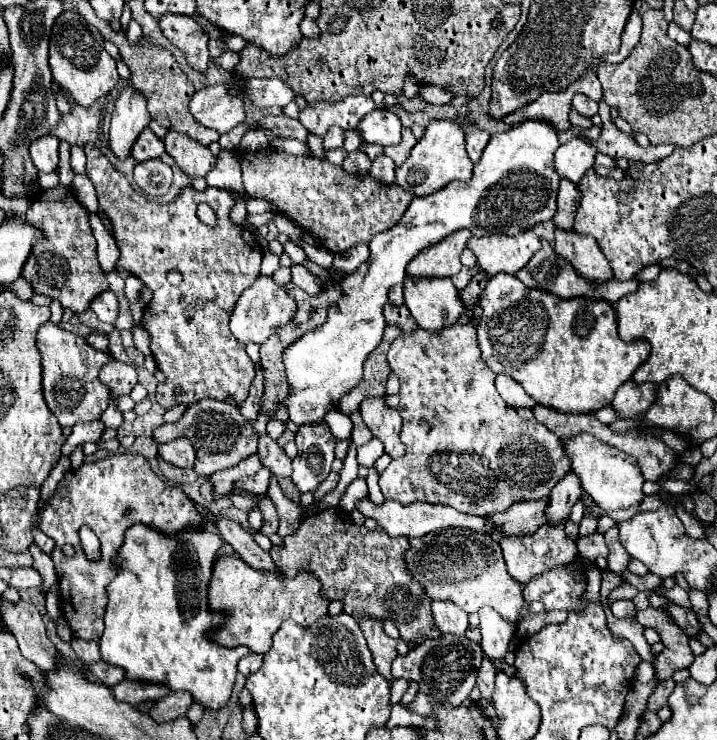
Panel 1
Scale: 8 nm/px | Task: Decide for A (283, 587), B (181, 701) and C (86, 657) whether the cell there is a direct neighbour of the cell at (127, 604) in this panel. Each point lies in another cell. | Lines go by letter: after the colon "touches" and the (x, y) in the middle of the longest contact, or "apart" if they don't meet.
A: touches (220, 611)
B: touches (186, 691)
C: touches (99, 649)

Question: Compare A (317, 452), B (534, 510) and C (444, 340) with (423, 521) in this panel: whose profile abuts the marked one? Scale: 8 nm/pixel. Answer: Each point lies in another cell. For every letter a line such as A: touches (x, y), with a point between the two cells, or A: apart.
A: apart
B: touches (496, 522)
C: touches (437, 503)

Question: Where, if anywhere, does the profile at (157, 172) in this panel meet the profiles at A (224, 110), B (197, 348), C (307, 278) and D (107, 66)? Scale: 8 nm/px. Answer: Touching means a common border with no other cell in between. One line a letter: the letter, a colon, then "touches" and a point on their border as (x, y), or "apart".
A: apart
B: touches (146, 194)
C: apart
D: apart

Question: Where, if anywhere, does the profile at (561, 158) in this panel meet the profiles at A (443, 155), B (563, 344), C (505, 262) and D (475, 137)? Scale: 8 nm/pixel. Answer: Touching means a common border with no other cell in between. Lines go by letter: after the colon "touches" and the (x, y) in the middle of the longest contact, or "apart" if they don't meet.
A: apart
B: apart
C: apart
D: apart

